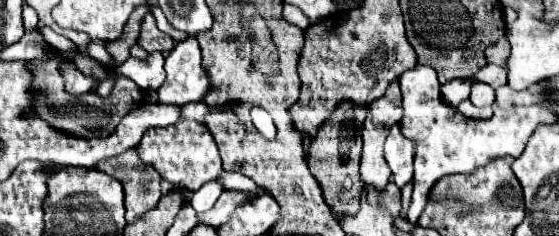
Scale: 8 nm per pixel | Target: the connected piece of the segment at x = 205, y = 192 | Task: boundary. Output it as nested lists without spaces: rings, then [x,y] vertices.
[[[215,179],[215,181],[209,181],[207,185],[201,185],[193,197],[191,197],[191,205],[195,211],[207,211],[215,205],[215,201],[219,199],[219,195],[223,193],[223,185]]]

